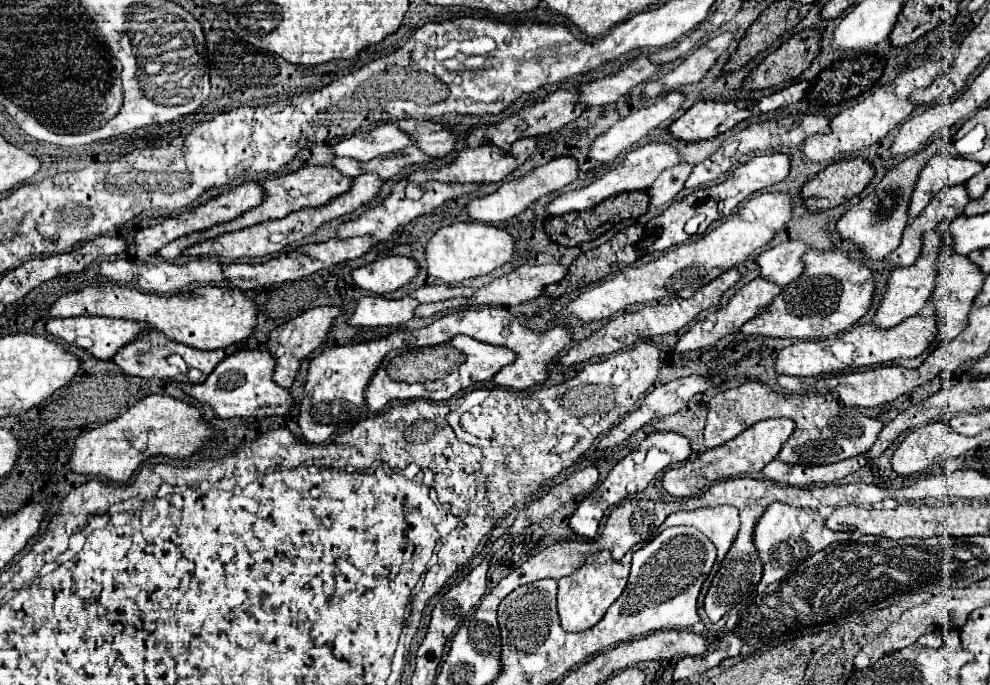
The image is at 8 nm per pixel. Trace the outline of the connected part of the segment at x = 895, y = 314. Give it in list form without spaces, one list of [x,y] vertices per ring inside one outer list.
[[[929,230],[923,236],[923,252],[919,256],[919,260],[913,266],[905,266],[905,268],[897,268],[891,278],[889,278],[889,288],[885,292],[885,298],[873,318],[873,324],[879,328],[893,328],[899,322],[903,322],[909,316],[919,314],[931,300],[935,282],[937,282],[937,262],[939,262],[939,246],[943,246],[943,242],[939,242],[939,230]]]

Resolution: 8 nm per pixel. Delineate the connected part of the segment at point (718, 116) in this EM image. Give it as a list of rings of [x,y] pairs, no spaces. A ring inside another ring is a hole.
[[[699,100],[671,124],[669,132],[681,140],[707,140],[729,130],[723,124],[723,114],[727,114],[727,118],[731,120],[737,120],[737,124],[743,120],[741,112],[733,110],[725,102]]]

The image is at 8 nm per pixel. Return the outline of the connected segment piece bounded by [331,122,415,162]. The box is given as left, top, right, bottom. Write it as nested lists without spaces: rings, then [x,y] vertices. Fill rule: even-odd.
[[[387,122],[387,124],[375,126],[369,132],[359,132],[351,138],[335,142],[331,148],[333,148],[335,156],[349,156],[359,162],[369,162],[377,156],[399,152],[413,144],[415,144],[415,140],[407,132],[403,132],[403,130],[399,130],[399,126]]]

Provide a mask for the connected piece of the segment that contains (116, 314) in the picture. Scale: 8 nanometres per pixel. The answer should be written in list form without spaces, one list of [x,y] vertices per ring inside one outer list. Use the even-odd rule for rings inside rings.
[[[87,286],[79,292],[61,296],[51,306],[53,318],[67,318],[67,316],[107,316],[107,318],[127,318],[149,322],[155,330],[163,332],[175,342],[199,348],[199,350],[219,350],[239,342],[245,342],[253,336],[257,326],[257,306],[253,298],[243,294],[235,288],[235,296],[229,296],[229,288],[223,286],[201,286],[197,292],[181,292],[181,294],[147,294],[139,292],[137,288],[129,286]],[[233,302],[233,304],[231,304]]]

